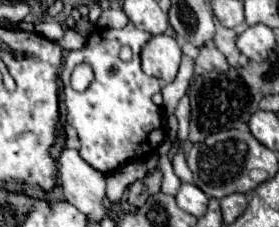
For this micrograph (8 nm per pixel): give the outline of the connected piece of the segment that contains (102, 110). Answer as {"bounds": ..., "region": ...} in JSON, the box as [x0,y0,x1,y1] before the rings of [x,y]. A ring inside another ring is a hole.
{"bounds":[61,22,165,174],"region":[[[131,22],[119,30],[97,28],[89,34],[83,50],[69,52],[69,62],[65,58],[61,80],[65,84],[67,122],[79,132],[81,156],[103,174],[113,172],[115,168],[119,168],[125,162],[131,162],[135,158],[155,152],[155,148],[165,138],[161,110],[151,100],[153,94],[161,92],[161,80],[147,76],[139,66],[139,52],[143,48],[143,44],[149,40],[149,36],[151,36],[149,32],[135,28],[135,24],[131,24]],[[95,44],[107,62],[105,68],[95,66]],[[121,46],[131,46],[131,50],[133,50],[131,62],[123,62],[119,58]],[[79,62],[89,62],[95,72],[95,80],[91,82],[91,86],[85,92],[75,92],[69,84],[69,76]],[[111,68],[115,68],[117,72],[109,74]]]}

